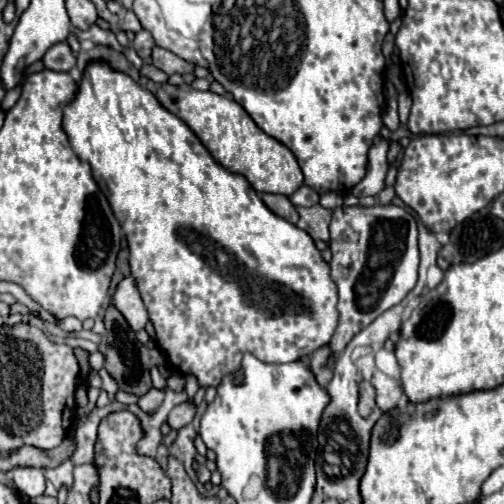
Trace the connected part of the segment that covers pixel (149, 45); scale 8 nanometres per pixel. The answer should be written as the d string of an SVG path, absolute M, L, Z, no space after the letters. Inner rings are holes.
M140 30L134 36L132 46L134 46L134 50L138 52L140 58L148 58L152 54L152 48L154 48L154 38L152 38L152 34L148 30Z

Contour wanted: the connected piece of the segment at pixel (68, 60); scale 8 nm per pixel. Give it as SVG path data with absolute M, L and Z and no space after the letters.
M66 42L54 44L44 54L42 62L44 62L44 66L48 70L58 70L58 72L68 72L68 70L72 70L76 66L76 58L74 58L74 54L72 54L72 50L70 50L70 46Z

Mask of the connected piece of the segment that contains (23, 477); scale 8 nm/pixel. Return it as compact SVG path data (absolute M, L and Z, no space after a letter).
M14 468L6 472L6 476L14 482L18 490L22 490L30 498L44 494L44 474L38 468Z

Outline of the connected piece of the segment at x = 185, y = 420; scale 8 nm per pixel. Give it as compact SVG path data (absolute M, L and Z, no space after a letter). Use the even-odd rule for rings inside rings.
M190 400L190 402L186 402L186 404L176 406L176 408L170 412L170 416L168 416L168 426L174 428L174 430L180 430L180 428L184 428L186 424L190 424L192 418L194 418L194 404L192 404L192 400Z

